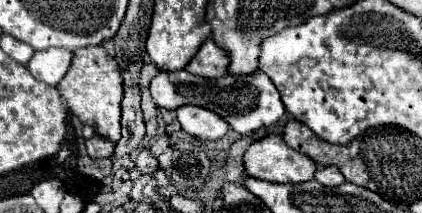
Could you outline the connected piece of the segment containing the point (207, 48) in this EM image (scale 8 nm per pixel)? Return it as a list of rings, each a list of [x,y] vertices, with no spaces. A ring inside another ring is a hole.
[[[206,39],[186,69],[200,77],[212,79],[212,77],[220,77],[220,75],[228,73],[228,65],[230,65],[228,59],[230,59],[228,53],[224,49],[220,49],[214,43],[214,39]]]

